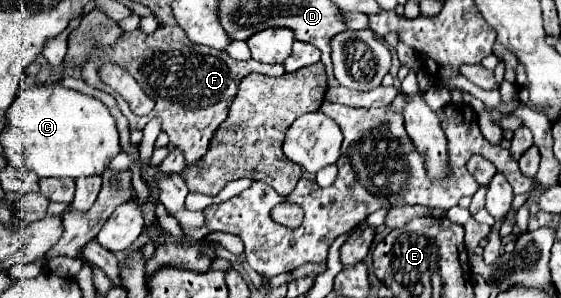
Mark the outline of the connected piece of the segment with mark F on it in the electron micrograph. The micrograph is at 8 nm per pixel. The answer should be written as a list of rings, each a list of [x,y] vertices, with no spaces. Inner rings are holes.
[[[171,20],[169,26],[157,28],[157,32],[151,36],[145,36],[141,30],[137,30],[137,34],[125,34],[123,40],[119,40],[119,44],[115,44],[115,48],[107,48],[105,52],[101,52],[99,56],[93,56],[83,66],[83,80],[93,88],[109,92],[117,100],[121,112],[129,120],[129,128],[143,130],[143,126],[151,118],[155,118],[155,116],[161,118],[161,128],[169,134],[171,144],[179,146],[185,154],[187,164],[191,164],[207,152],[207,144],[209,144],[215,128],[227,118],[229,106],[237,92],[237,84],[251,72],[259,72],[259,74],[267,74],[267,76],[281,76],[281,74],[285,74],[285,68],[283,68],[283,64],[263,64],[263,62],[255,62],[255,60],[245,60],[245,62],[233,60],[223,50],[197,46],[187,38],[183,28],[179,28],[175,24],[175,20]],[[107,62],[113,62],[113,64],[121,66],[123,70],[127,70],[139,82],[143,92],[155,100],[155,108],[151,110],[151,114],[135,116],[129,110],[129,104],[121,98],[121,94],[117,94],[111,86],[101,82],[99,68]]]

